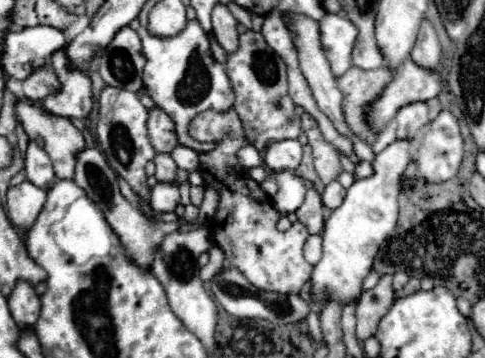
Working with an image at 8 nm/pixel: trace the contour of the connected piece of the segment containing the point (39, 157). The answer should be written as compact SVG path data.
M29 139L29 145L27 145L25 171L27 171L27 179L37 187L47 189L55 181L51 159L35 139Z

